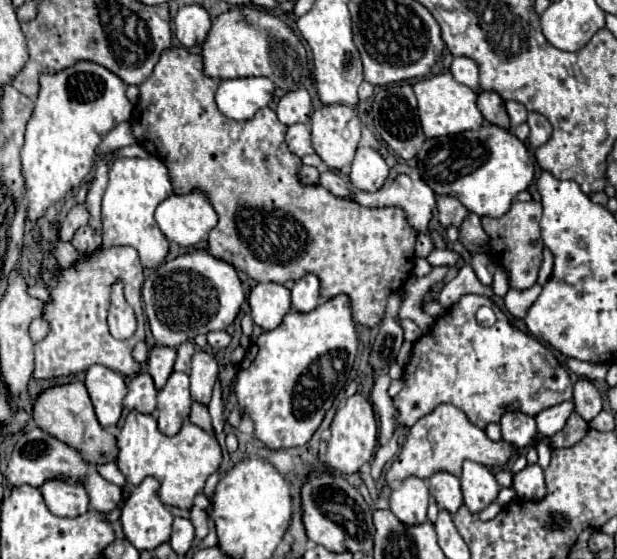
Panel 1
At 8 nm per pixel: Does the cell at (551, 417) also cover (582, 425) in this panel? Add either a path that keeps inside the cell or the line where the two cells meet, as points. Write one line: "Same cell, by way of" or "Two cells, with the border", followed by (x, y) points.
Two cells, with the border (550, 437), (564, 428), (570, 414), (574, 411)

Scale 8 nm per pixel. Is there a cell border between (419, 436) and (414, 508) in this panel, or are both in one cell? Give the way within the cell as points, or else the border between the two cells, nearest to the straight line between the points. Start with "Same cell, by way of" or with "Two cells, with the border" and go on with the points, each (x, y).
Two cells, with the border (392, 487), (394, 486), (394, 484), (399, 483), (399, 481), (408, 478), (408, 476), (418, 476), (418, 478), (423, 478), (426, 480)

